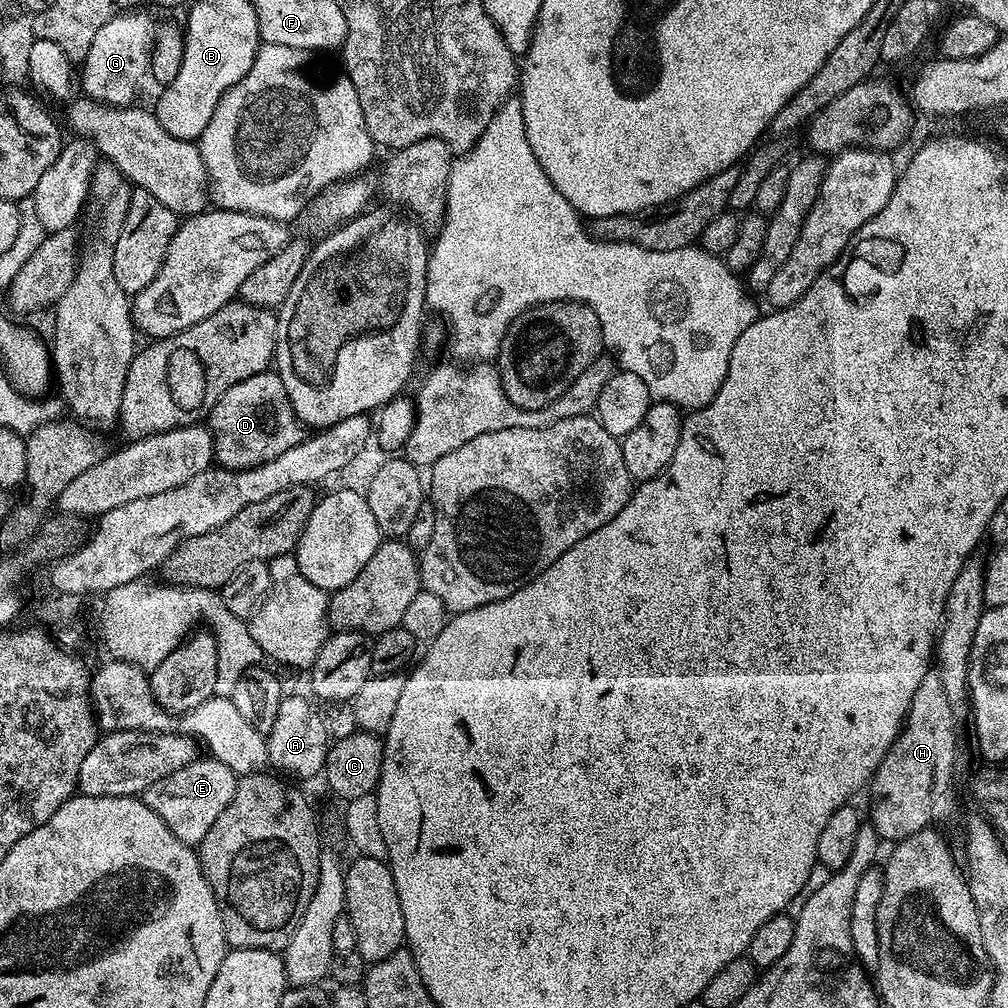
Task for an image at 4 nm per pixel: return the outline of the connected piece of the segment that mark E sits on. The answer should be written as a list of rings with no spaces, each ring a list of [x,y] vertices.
[[[197,758],[193,764],[182,766],[182,770],[174,770],[174,774],[166,774],[166,778],[158,778],[158,782],[154,782],[143,792],[142,799],[158,818],[162,818],[162,822],[183,844],[196,846],[206,838],[210,826],[218,822],[218,814],[222,814],[222,810],[226,810],[226,806],[234,798],[237,779],[237,773],[232,772],[230,766],[211,758]]]

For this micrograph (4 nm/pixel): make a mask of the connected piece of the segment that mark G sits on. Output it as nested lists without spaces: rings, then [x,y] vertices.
[[[144,10],[120,13],[102,26],[90,44],[87,58],[80,68],[80,86],[91,100],[112,107],[129,107],[142,77],[147,77],[151,51],[156,41],[158,24]]]

